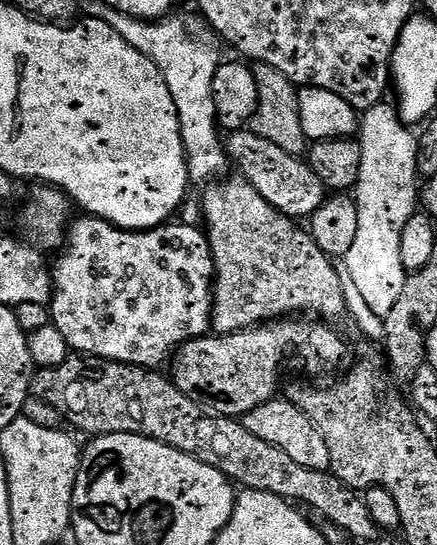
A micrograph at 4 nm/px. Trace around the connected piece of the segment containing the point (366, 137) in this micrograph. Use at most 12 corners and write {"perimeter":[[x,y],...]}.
{"perimeter":[[394,103],[359,121],[346,315],[375,342],[408,273],[419,136]]}

